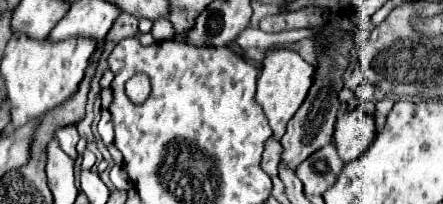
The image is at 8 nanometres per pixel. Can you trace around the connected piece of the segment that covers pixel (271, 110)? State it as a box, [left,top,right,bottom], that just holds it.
[256,50,314,140]

